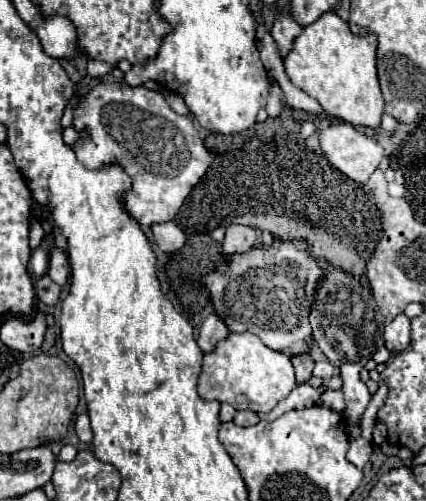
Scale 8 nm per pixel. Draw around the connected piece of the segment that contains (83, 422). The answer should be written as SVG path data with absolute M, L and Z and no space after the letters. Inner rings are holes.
M79 414L77 416L77 420L75 420L75 432L77 432L77 436L79 436L81 442L91 444L91 426L87 414Z

